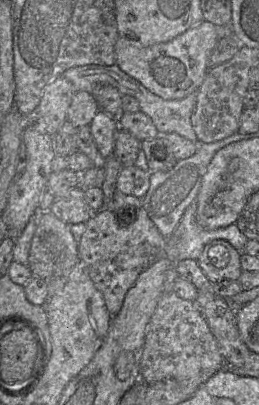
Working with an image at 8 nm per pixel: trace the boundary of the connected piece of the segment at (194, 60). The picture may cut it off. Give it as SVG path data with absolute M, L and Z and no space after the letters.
M204 20L171 41L149 47L141 46L134 39L119 36L114 46L116 65L160 98L182 99L196 92L204 81L210 55L220 37L221 30Z

